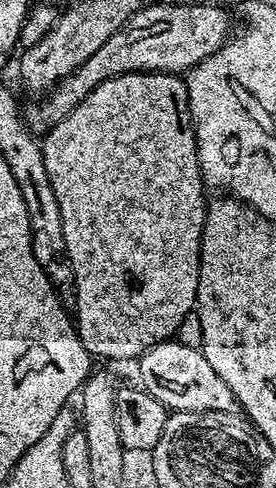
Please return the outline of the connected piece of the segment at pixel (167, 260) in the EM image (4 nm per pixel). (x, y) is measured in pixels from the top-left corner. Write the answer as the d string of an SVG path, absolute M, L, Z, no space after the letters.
M128 72L110 77L98 85L58 125L54 125L43 136L46 173L50 173L50 185L54 185L54 197L58 197L58 209L62 209L62 237L66 237L66 253L76 278L76 302L74 322L80 335L80 346L85 347L89 356L100 359L139 360L148 350L159 343L167 343L179 332L182 321L196 310L198 277L200 276L200 242L206 218L206 184L200 170L196 134L188 104L188 90L179 74L162 72Z

